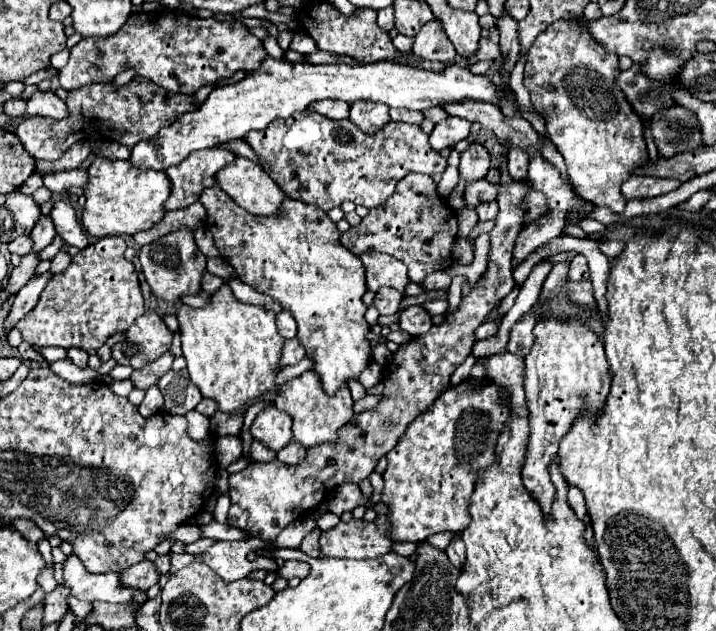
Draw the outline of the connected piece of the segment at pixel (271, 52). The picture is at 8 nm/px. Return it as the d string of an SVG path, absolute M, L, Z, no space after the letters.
M268 36L268 38L264 40L264 48L266 48L268 56L272 56L272 58L276 58L276 60L284 60L284 50L278 46L278 42L276 42L274 36Z

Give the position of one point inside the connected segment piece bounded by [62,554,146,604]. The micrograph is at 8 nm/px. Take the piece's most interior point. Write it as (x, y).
(89, 587)

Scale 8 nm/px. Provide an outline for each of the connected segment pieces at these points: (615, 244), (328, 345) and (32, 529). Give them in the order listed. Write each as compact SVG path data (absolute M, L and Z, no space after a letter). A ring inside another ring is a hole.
M612 240L600 243L599 248L604 254L606 254L606 256L614 258L623 251L625 244L623 241Z
M220 186L206 188L200 194L200 202L208 212L206 228L214 234L214 242L222 258L232 264L240 280L250 284L254 290L272 296L282 310L288 310L294 316L298 324L296 338L306 348L306 358L314 362L312 370L320 376L324 392L334 396L338 388L358 378L372 364L372 348L368 340L370 326L364 318L366 304L362 302L362 296L366 294L366 270L362 260L342 246L340 232L328 214L312 204L286 198L286 204L282 204L282 212L278 212L278 216L254 216L240 208L226 192L222 192Z
M16 520L12 526L14 526L22 536L26 536L26 540L30 540L30 542L34 542L34 544L38 544L38 542L44 538L44 532L42 532L34 522L30 522L30 520Z

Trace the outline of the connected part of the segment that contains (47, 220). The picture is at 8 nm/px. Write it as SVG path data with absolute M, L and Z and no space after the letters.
M40 214L38 222L36 222L34 228L32 228L32 242L34 242L34 248L38 248L38 252L44 250L44 248L52 242L54 234L56 234L56 228L54 228L52 218Z

